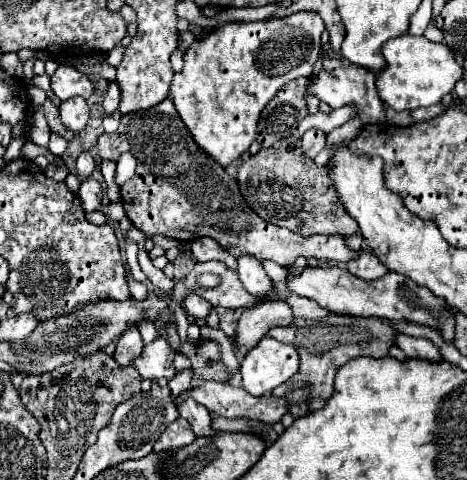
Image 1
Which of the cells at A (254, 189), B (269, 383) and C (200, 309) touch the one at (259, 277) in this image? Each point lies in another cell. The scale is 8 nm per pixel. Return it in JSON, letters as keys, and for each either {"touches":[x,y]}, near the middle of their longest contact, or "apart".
{"A":"apart","B":"apart","C":"apart"}

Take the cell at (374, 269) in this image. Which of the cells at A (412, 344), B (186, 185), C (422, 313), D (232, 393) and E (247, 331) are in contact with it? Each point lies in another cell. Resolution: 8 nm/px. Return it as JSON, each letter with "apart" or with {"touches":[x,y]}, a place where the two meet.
{"A":"apart","B":{"touches":[355,257]},"C":{"touches":[360,277]},"D":"apart","E":"apart"}

